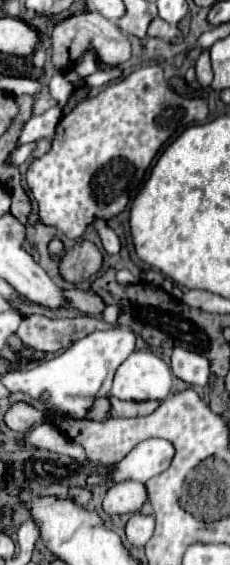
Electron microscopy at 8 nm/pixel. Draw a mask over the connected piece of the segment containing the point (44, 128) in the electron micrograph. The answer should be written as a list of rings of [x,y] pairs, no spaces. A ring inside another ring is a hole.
[[[59,107],[49,109],[45,115],[31,117],[29,123],[23,127],[17,145],[29,143],[29,141],[37,141],[37,139],[41,139],[41,137],[47,137],[47,139],[53,137],[59,119],[61,119],[61,109],[59,109]]]

